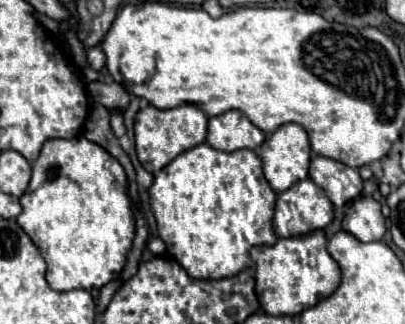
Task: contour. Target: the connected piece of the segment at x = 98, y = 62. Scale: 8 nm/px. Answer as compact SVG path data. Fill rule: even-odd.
M99 46L88 49L86 57L88 65L96 71L101 71L105 66L105 55Z

